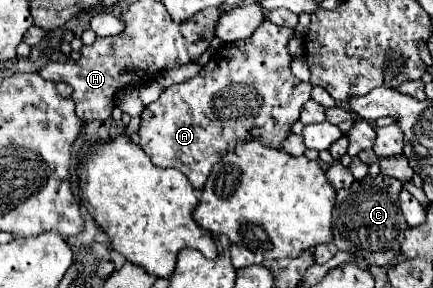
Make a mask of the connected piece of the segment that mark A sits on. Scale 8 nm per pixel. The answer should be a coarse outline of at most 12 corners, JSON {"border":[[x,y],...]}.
{"border":[[268,19],[142,111],[202,191],[236,143],[282,147],[310,99]]}

